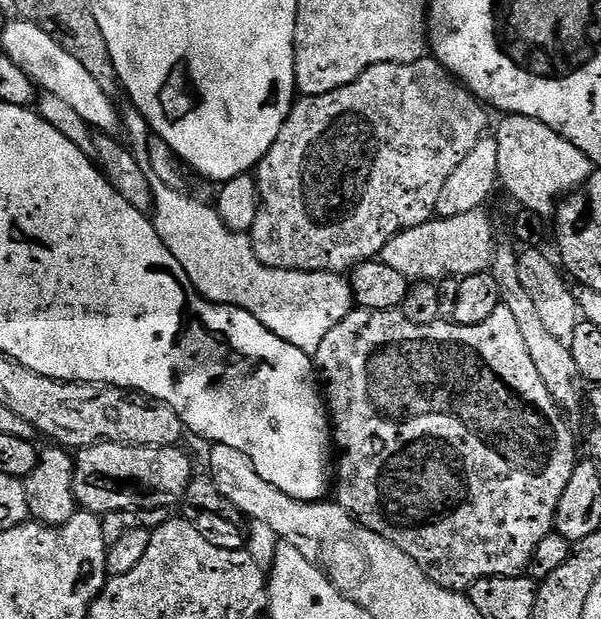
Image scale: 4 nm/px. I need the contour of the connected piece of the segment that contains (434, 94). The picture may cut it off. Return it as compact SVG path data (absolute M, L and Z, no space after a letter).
M423 58L407 64L377 64L364 70L364 74L360 74L352 82L328 94L299 95L284 126L280 126L280 134L276 134L276 142L272 142L272 150L264 154L264 158L258 163L256 169L258 213L255 224L248 231L256 258L260 258L264 266L280 270L346 274L360 264L381 257L384 246L388 246L393 236L412 226L420 226L435 215L436 202L444 190L444 182L448 182L452 170L456 170L456 166L460 166L460 162L464 162L464 158L472 154L476 142L480 142L487 135L485 111L487 112L487 109L482 101L472 95L465 84L449 75L439 60L433 58Z

